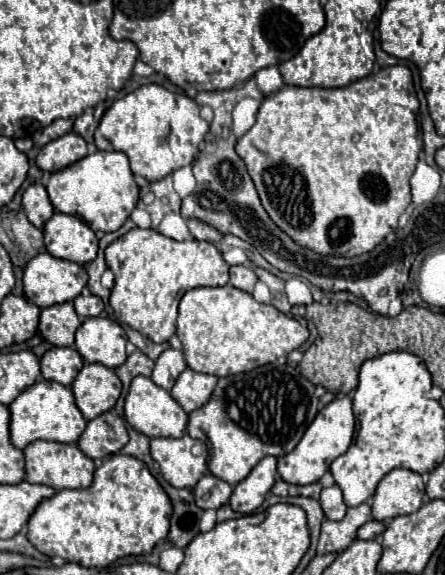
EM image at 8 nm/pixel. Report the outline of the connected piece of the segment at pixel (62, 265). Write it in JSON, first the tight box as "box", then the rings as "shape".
{"box":[23,254,87,308],"shape":[[[39,254],[35,256],[23,270],[23,290],[25,290],[25,296],[37,304],[39,308],[49,308],[49,306],[55,306],[55,304],[63,304],[63,302],[71,302],[75,300],[81,290],[87,286],[87,272],[81,264],[77,262],[69,262],[69,260],[61,260],[61,258],[55,258],[51,254]]]}

